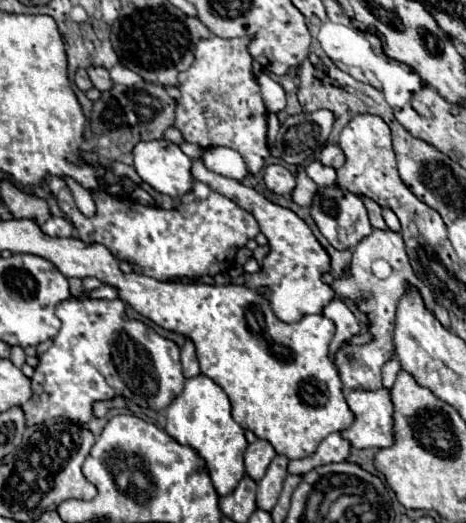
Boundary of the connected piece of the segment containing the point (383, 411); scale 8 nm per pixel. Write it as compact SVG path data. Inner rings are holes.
M387 389L377 391L347 391L345 401L353 411L355 419L351 427L341 431L341 437L347 439L353 447L391 447L391 413L393 405Z

